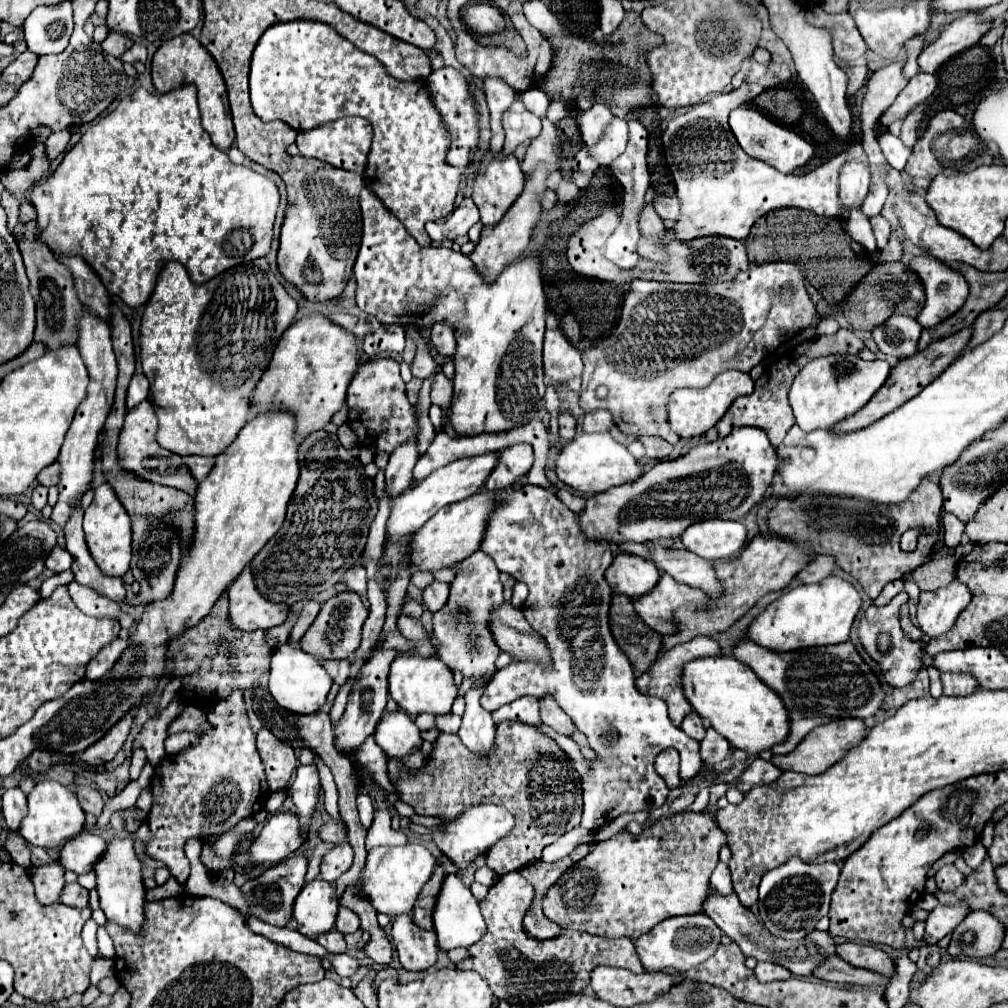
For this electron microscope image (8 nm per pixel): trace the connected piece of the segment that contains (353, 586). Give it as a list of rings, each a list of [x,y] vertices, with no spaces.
[[[353,565],[349,571],[345,571],[341,583],[347,585],[349,591],[357,591],[359,595],[367,593],[367,577],[365,577],[365,569],[361,565]]]

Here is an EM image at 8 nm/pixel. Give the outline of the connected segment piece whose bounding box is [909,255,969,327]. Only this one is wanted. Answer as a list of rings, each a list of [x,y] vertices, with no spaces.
[[[919,255],[909,265],[925,283],[925,307],[917,315],[923,327],[933,327],[963,307],[967,299],[967,281],[953,269],[941,265],[937,259]]]

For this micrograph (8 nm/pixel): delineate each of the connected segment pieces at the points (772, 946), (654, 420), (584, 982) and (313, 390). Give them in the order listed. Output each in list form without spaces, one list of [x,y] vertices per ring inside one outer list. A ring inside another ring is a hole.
[[[715,889],[709,891],[707,901],[703,903],[703,913],[707,917],[711,917],[715,921],[715,925],[731,939],[739,945],[739,949],[743,951],[743,955],[747,957],[755,957],[757,961],[771,961],[777,965],[787,967],[793,975],[797,977],[809,977],[813,975],[813,967],[817,967],[817,963],[825,961],[827,957],[835,955],[835,943],[833,937],[829,933],[823,931],[813,931],[809,933],[805,939],[801,941],[785,941],[785,939],[777,939],[775,935],[771,935],[759,921],[757,917],[739,903],[737,893],[733,891],[731,895],[721,895]]]
[[[763,263],[763,265],[753,265],[749,267],[747,271],[739,273],[733,281],[727,281],[727,283],[715,283],[715,285],[685,285],[685,283],[657,283],[657,281],[631,281],[629,283],[629,289],[625,293],[625,299],[623,299],[623,309],[621,309],[621,317],[619,317],[619,323],[617,327],[613,329],[613,333],[603,339],[597,347],[591,347],[587,351],[583,351],[583,363],[585,363],[585,369],[583,369],[583,387],[581,387],[581,399],[579,399],[579,407],[585,411],[585,413],[591,413],[595,409],[605,409],[613,415],[613,421],[615,425],[627,433],[627,435],[655,435],[655,437],[661,437],[661,439],[677,439],[677,435],[671,431],[669,423],[667,423],[667,415],[663,413],[665,409],[665,403],[669,399],[669,395],[679,389],[679,387],[707,387],[719,373],[727,371],[727,369],[739,369],[739,371],[745,371],[749,373],[755,365],[759,365],[769,353],[773,353],[785,339],[797,335],[799,331],[803,331],[805,327],[809,327],[813,323],[813,317],[817,315],[817,309],[815,309],[815,303],[811,301],[807,289],[805,289],[805,273],[803,269],[799,269],[795,263]],[[785,285],[791,285],[793,287],[793,297],[783,301],[781,299],[781,289]],[[599,385],[605,385],[609,389],[607,397],[605,399],[597,399],[595,391]]]
[[[519,871],[501,875],[481,901],[487,933],[481,937],[481,941],[467,947],[469,957],[457,963],[461,971],[477,971],[497,999],[505,999],[511,1007],[535,1007],[581,993],[589,985],[591,971],[597,965],[623,967],[635,973],[645,971],[639,963],[633,941],[627,937],[607,939],[583,931],[561,931],[559,937],[547,941],[529,937],[521,923],[531,899],[533,885],[525,881]]]
[[[315,313],[295,321],[281,343],[273,359],[253,389],[251,407],[253,415],[269,411],[287,411],[295,417],[295,435],[305,439],[307,435],[323,429],[331,417],[345,405],[347,387],[357,371],[359,353],[355,337],[339,325],[333,325],[325,315]]]

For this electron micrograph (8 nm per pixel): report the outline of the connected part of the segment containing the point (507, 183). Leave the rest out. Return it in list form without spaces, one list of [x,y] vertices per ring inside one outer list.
[[[487,151],[481,159],[479,171],[475,173],[473,189],[471,189],[471,199],[481,213],[483,225],[497,225],[501,221],[501,217],[507,213],[507,209],[513,205],[513,201],[521,195],[523,187],[525,187],[525,177],[523,177],[517,157],[505,155],[503,151],[499,151],[499,153]]]

